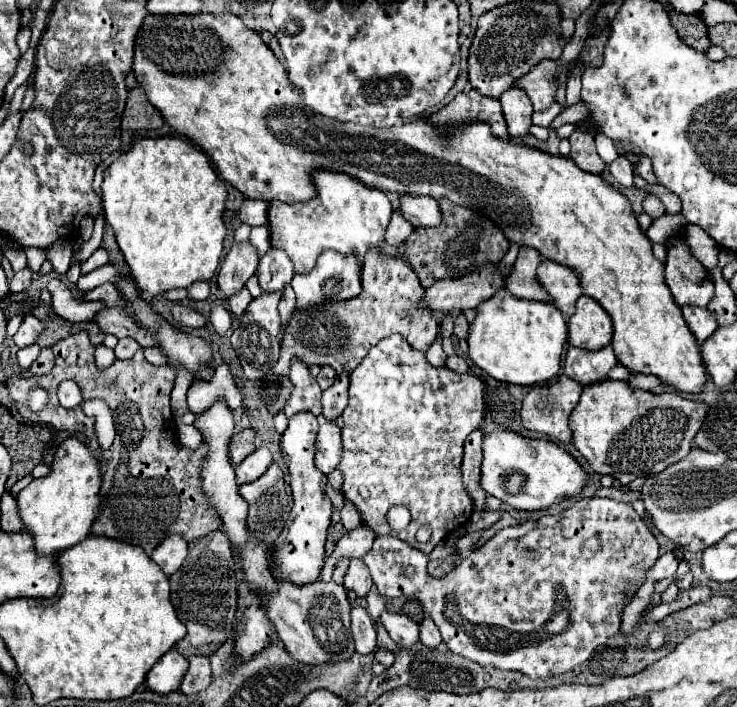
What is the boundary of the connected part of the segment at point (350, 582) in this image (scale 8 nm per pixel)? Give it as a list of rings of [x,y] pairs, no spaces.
[[[352,559],[348,573],[344,577],[344,587],[352,589],[360,599],[364,599],[372,587],[372,577],[364,565],[364,561],[360,559]]]

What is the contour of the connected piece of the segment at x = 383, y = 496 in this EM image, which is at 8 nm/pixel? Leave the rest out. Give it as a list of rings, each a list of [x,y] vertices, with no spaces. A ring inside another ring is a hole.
[[[392,335],[370,349],[362,363],[350,373],[350,399],[342,419],[342,461],[336,467],[344,477],[340,491],[346,501],[358,509],[362,523],[378,537],[396,535],[428,555],[446,535],[470,519],[474,503],[462,485],[460,465],[466,437],[484,423],[484,383],[478,377],[432,367],[424,351],[408,345],[404,337]],[[394,505],[404,505],[412,513],[410,525],[396,533],[386,523],[386,513]],[[420,527],[432,529],[426,543],[416,541]]]

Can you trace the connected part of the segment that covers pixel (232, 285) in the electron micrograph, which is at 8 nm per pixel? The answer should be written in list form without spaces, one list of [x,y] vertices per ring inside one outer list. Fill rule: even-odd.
[[[250,243],[232,245],[220,267],[220,273],[216,277],[218,289],[226,297],[234,295],[236,291],[240,291],[246,285],[248,277],[256,271],[256,267],[258,267],[258,255]]]

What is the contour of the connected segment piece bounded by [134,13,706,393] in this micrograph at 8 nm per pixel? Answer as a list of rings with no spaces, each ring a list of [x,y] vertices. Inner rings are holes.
[[[222,13],[222,15],[148,15],[138,31],[136,37],[136,53],[134,53],[134,73],[138,83],[144,87],[148,101],[164,115],[166,123],[178,131],[180,135],[190,137],[200,149],[204,149],[204,153],[210,157],[210,161],[214,163],[216,171],[220,173],[220,177],[228,183],[232,183],[246,199],[262,199],[262,201],[284,201],[284,203],[296,203],[296,201],[308,201],[316,197],[316,189],[314,189],[314,171],[318,169],[330,169],[330,171],[342,171],[350,177],[354,177],[356,181],[360,181],[362,185],[370,187],[370,189],[380,189],[386,193],[398,193],[398,195],[412,195],[412,197],[432,197],[432,199],[450,199],[458,205],[466,205],[468,209],[480,211],[484,217],[492,219],[494,225],[498,225],[502,229],[502,233],[506,235],[506,239],[510,243],[518,243],[518,245],[530,245],[534,247],[544,259],[556,261],[560,265],[570,267],[572,271],[580,273],[580,287],[582,293],[596,299],[602,309],[610,315],[612,319],[612,347],[614,353],[618,357],[618,361],[622,365],[626,365],[630,371],[634,373],[652,373],[656,377],[662,379],[662,383],[672,385],[678,391],[686,391],[686,393],[698,393],[702,391],[702,385],[706,381],[706,371],[702,367],[702,357],[700,357],[700,345],[696,341],[696,337],[692,335],[692,331],[688,329],[680,307],[674,303],[674,297],[668,289],[668,285],[664,283],[664,263],[660,263],[654,253],[652,253],[652,243],[650,239],[644,235],[644,231],[640,229],[630,201],[628,197],[612,187],[608,181],[604,181],[600,175],[594,173],[586,173],[582,169],[578,169],[568,157],[562,155],[550,155],[546,151],[540,151],[536,147],[528,147],[516,139],[500,139],[494,137],[490,125],[486,123],[460,123],[460,125],[450,125],[450,127],[436,127],[432,125],[428,119],[416,119],[404,125],[394,125],[390,129],[378,129],[378,127],[364,127],[364,125],[356,125],[356,123],[340,123],[328,117],[320,117],[314,115],[310,109],[306,109],[306,105],[302,105],[302,91],[296,89],[290,79],[288,73],[284,69],[284,65],[276,59],[276,55],[270,51],[270,47],[260,39],[260,35],[252,29],[248,29],[236,15],[230,13]]]

